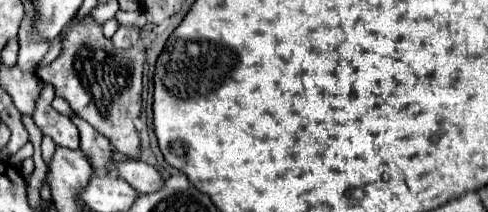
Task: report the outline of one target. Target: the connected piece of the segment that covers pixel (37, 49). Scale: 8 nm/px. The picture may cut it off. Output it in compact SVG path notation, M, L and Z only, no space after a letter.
M24 16L18 32L20 48L17 65L23 72L34 72L43 55L49 51L47 41L38 41L32 36L30 25L30 18Z

